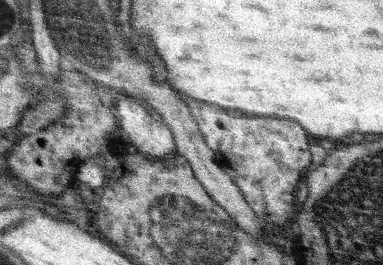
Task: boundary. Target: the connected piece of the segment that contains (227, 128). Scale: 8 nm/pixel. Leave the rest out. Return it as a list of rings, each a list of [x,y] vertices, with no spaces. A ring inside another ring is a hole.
[[[190,96],[185,98],[206,139],[206,145],[215,151],[215,162],[242,190],[259,221],[283,226],[295,214],[293,192],[301,180],[301,170],[311,164],[307,132],[297,122],[287,118],[257,115],[231,118],[223,107]]]

